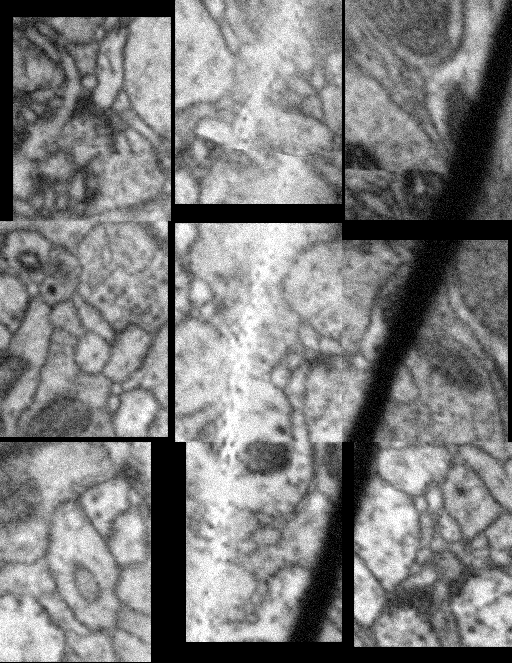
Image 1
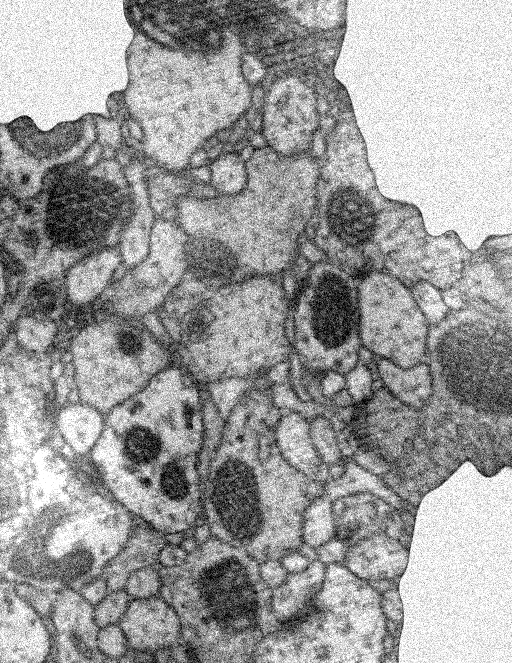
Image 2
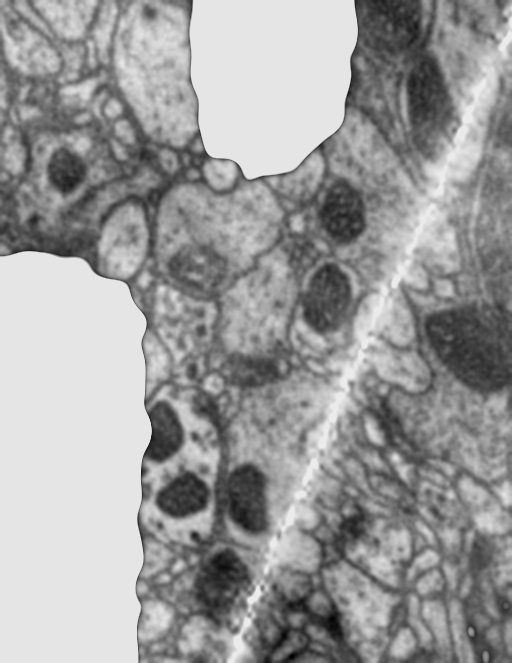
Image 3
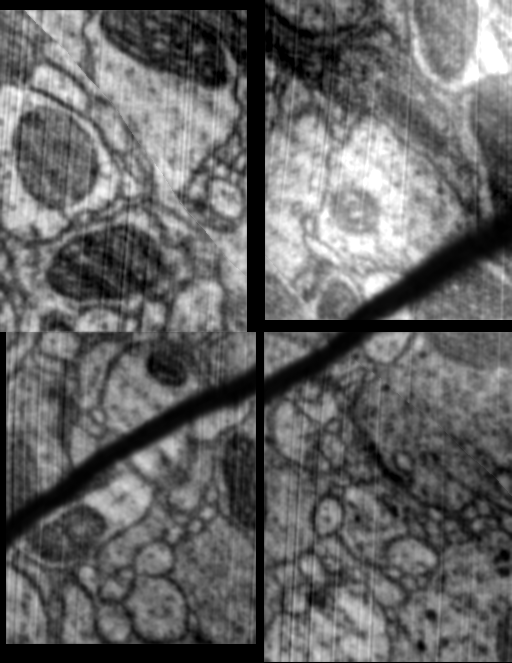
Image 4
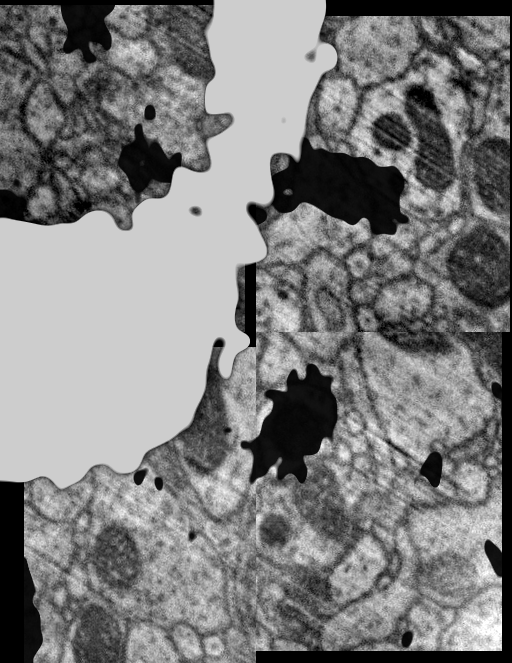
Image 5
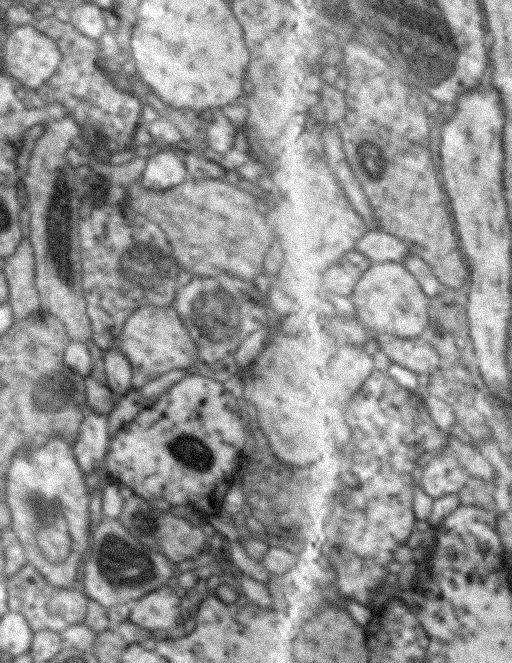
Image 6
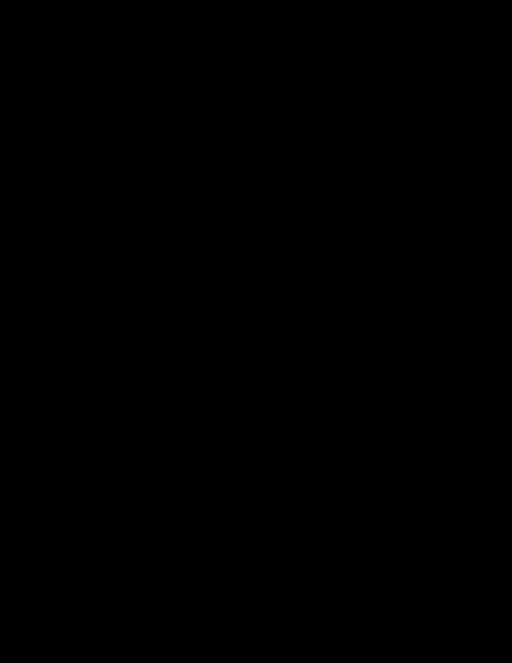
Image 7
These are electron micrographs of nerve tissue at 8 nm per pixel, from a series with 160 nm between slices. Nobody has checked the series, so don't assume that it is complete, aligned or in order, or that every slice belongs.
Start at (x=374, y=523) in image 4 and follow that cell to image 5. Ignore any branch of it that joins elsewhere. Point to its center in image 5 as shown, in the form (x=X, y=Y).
(x=98, y=181)

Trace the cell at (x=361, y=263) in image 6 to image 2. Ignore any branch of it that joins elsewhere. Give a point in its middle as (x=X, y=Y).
(x=328, y=337)

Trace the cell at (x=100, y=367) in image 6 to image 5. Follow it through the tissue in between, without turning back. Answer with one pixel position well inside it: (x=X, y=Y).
(x=376, y=617)

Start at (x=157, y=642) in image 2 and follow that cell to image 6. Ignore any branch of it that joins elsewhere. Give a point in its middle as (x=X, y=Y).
(x=161, y=610)

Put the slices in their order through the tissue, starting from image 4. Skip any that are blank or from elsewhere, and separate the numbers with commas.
4, 2, 5, 3, 1, 6

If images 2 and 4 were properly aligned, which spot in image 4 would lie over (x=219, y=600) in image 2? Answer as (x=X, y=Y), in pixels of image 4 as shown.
(x=228, y=578)

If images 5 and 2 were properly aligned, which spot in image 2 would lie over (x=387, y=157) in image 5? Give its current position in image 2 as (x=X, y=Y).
(x=133, y=473)

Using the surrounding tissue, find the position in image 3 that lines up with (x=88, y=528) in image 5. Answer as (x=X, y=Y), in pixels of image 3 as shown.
(x=316, y=194)

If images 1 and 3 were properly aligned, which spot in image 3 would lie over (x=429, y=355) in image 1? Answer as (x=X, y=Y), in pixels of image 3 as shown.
(x=448, y=340)

